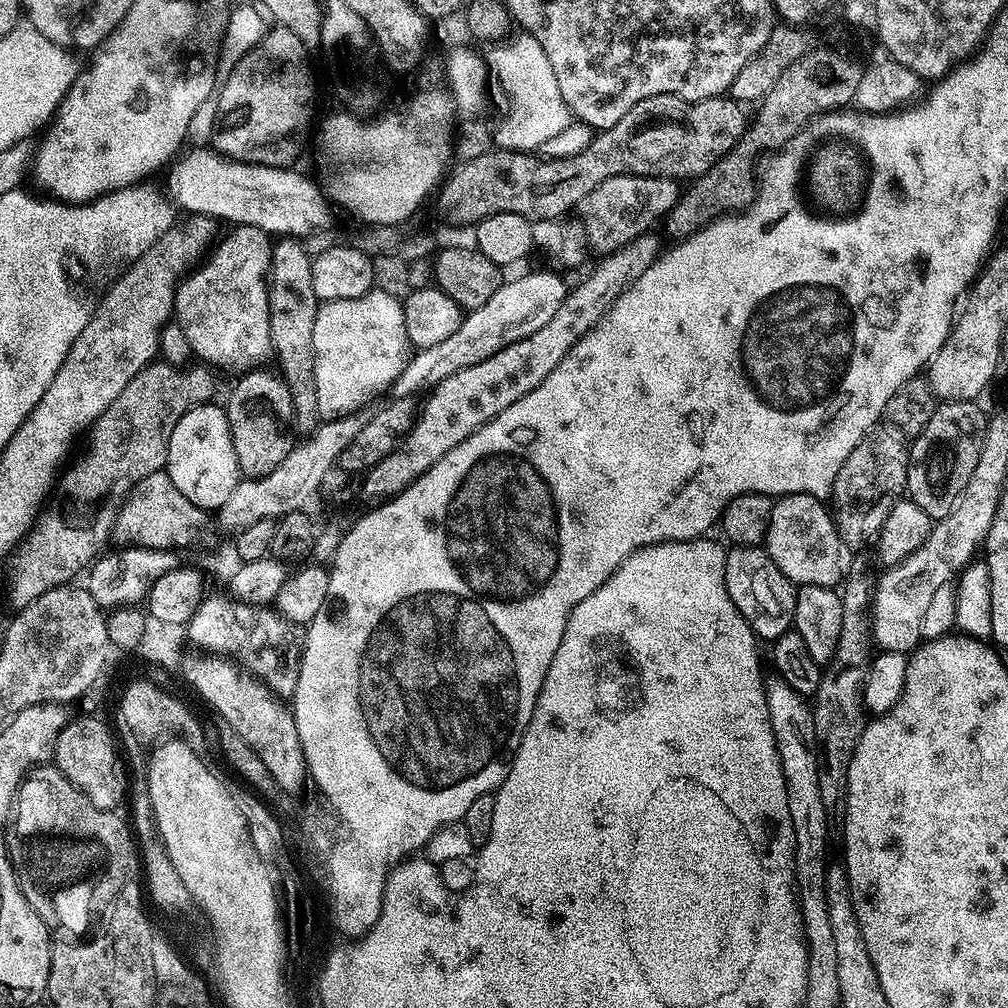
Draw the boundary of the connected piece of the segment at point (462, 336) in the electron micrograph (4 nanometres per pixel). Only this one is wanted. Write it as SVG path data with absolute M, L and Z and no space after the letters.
M551 271L528 272L525 276L514 277L513 280L505 279L487 302L465 315L458 330L454 330L450 338L435 346L413 351L402 374L394 378L390 389L391 399L419 397L419 392L427 393L446 378L450 378L450 374L458 374L458 370L466 370L466 366L486 362L486 358L498 354L498 350L522 338L530 338L534 330L542 330L542 326L546 326L546 322L550 322L550 318L558 314L558 306L562 306L570 291L570 284L560 277L563 275L559 271Z

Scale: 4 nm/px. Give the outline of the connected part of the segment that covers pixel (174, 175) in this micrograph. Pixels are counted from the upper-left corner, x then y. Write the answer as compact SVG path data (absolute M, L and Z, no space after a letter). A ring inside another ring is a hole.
M192 146L167 169L168 192L166 191L166 196L184 214L210 216L217 222L229 220L229 225L232 226L242 224L254 226L269 234L277 232L276 236L280 238L305 238L304 236L310 235L311 232L320 232L323 228L331 226L333 209L319 183L313 177L311 180L310 177L303 176L300 172L292 171L296 170L233 160L231 156L225 156L212 146Z

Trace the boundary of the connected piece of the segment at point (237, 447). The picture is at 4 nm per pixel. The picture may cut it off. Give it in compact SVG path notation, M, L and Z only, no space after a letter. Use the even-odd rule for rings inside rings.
M261 366L245 371L241 375L244 377L233 386L226 403L234 452L238 454L241 473L248 478L270 475L290 454L294 445L292 428L296 410L290 386L282 375L275 371L267 372L266 369Z

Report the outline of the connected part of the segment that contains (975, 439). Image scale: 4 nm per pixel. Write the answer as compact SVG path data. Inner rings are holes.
M950 400L941 403L936 412L926 422L926 426L911 441L908 449L908 486L907 499L913 500L934 522L944 522L953 515L956 502L966 490L966 482L970 482L970 474L974 474L974 466L978 466L978 454L982 454L984 431L988 425L986 412L980 409L979 403L971 400Z

